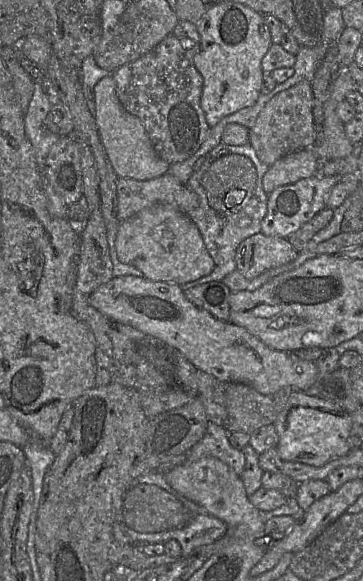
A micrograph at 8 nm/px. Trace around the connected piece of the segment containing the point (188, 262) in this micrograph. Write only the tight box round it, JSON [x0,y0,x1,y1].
[115,203,215,286]

